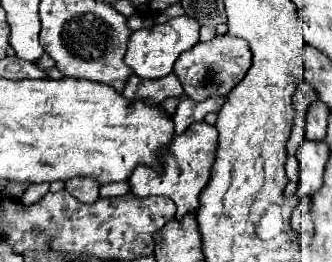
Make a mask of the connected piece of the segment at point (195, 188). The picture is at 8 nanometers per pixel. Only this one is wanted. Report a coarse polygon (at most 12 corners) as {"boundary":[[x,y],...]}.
{"boundary":[[200,121],[164,151],[164,173],[130,177],[134,197],[164,195],[176,219],[210,181],[218,131]]}

